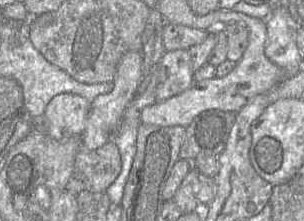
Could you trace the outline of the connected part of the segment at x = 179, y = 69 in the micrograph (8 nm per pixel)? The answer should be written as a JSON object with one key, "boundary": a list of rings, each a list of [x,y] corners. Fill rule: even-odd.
{"boundary":[[[188,50],[165,51],[159,62],[156,101],[161,102],[189,89],[195,82]]]}

